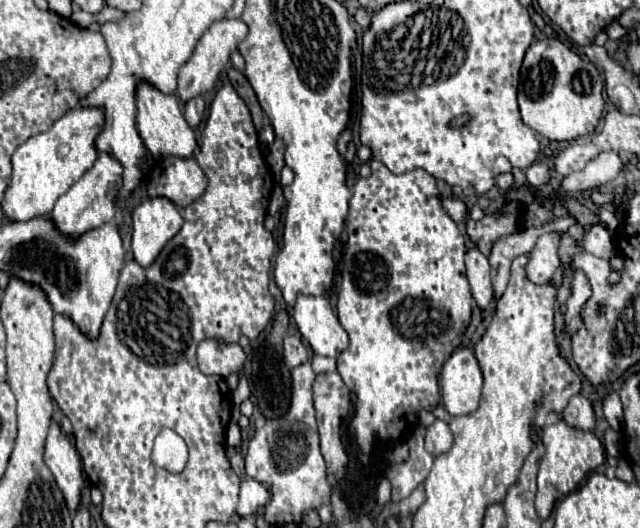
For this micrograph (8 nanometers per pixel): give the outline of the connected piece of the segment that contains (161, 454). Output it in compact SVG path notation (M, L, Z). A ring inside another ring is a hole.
M164 428L154 440L152 462L168 472L174 472L174 474L182 472L186 468L186 462L188 462L186 442L174 430Z

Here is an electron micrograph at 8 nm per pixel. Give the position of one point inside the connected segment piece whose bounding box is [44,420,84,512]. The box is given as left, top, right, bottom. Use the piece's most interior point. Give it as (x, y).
(60, 456)

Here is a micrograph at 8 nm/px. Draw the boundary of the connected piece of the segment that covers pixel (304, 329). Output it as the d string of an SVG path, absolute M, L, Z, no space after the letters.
M300 294L296 298L296 304L294 304L294 322L302 334L302 338L308 340L308 344L312 346L312 350L320 356L332 356L336 358L340 352L344 352L348 348L348 334L346 330L340 326L330 302L326 298L316 298L316 296L306 296L306 294Z

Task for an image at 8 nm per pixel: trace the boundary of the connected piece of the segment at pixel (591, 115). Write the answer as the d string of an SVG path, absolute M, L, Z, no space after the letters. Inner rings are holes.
M538 40L526 50L520 70L518 104L522 122L548 140L574 140L594 132L604 112L604 82L590 60L582 60L560 40Z

